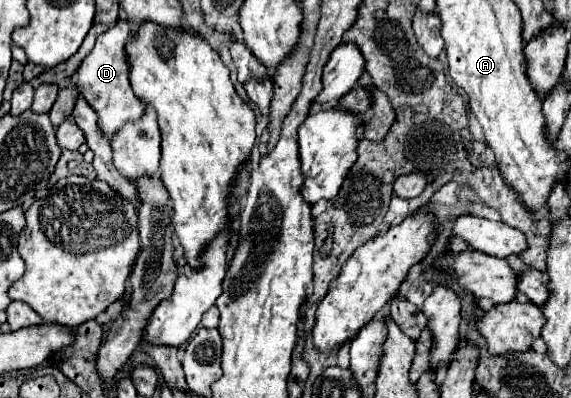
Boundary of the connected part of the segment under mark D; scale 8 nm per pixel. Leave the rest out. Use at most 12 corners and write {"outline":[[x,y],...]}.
{"outline":[[127,21],[97,37],[77,89],[111,137],[145,105],[129,85]]}

